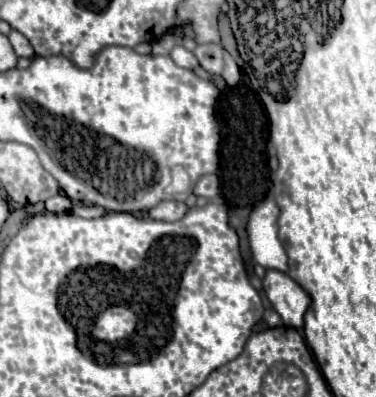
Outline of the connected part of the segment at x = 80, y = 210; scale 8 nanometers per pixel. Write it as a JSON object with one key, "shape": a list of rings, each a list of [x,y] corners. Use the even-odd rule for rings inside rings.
{"shape":[[[75,204],[71,212],[82,218],[95,218],[105,215],[106,210],[100,206],[87,207],[82,204]]]}

